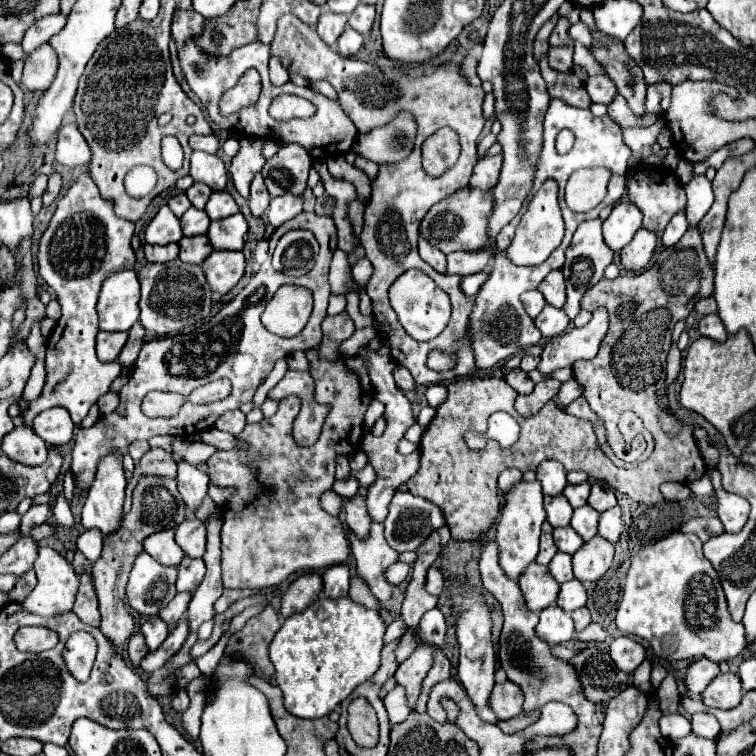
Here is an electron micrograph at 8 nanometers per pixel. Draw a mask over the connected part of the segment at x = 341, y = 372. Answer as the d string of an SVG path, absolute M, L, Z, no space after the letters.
M317 350L305 352L309 360L309 374L315 380L315 398L317 402L331 404L331 414L323 424L323 432L311 448L301 448L293 440L293 420L301 410L301 400L297 396L287 396L279 402L279 410L273 418L263 418L259 424L247 424L237 440L247 444L245 450L231 448L231 450L217 450L209 460L209 478L213 486L233 488L235 492L229 496L227 506L223 510L223 584L225 588L271 588L285 582L295 572L311 572L329 568L335 564L343 564L349 558L349 542L345 526L339 518L327 514L321 504L319 496L325 490L331 490L335 482L335 466L337 454L349 456L355 454L363 436L363 414L373 398L373 386L365 364L359 356L339 356L337 360L325 360L319 356Z

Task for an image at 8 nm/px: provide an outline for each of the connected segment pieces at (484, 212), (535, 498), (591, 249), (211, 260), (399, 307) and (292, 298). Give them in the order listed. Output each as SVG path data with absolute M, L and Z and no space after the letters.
M461 188L455 194L439 200L431 210L425 214L419 226L419 234L439 248L445 255L455 252L455 250L477 250L489 244L487 238L487 218L491 216L491 194L483 194L481 190L471 190L471 188Z
M519 482L507 496L505 506L501 510L499 522L497 522L497 534L495 542L499 548L499 566L503 572L517 580L525 568L535 562L539 552L539 536L541 536L541 524L545 522L545 508L543 508L543 492L539 482Z
M593 218L593 220L581 222L565 252L565 266L563 266L563 274L565 274L565 282L567 282L567 304L563 306L563 310L571 320L581 310L579 302L583 298L583 292L587 292L591 286L595 286L603 278L603 270L611 264L611 260L613 260L613 250L605 244L605 240L601 236L601 220Z
M223 250L213 252L203 264L201 264L207 282L213 292L227 294L243 276L245 272L245 258L243 252L237 250Z
M407 270L401 274L389 289L389 300L396 312L401 326L411 334L411 338L427 342L433 340L449 322L451 304L443 290L435 286L429 276L423 276L421 270Z
M281 286L261 316L263 326L285 338L297 336L312 313L312 297L306 292L310 290L301 286Z

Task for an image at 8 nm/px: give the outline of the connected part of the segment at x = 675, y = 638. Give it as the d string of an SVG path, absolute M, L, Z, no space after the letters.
M675 532L641 548L629 566L615 624L623 634L645 638L663 660L705 656L721 662L741 656L749 648L743 624L733 624L727 618L719 576L701 548L703 542L693 534Z

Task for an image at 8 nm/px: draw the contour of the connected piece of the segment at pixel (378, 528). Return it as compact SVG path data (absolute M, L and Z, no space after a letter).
M371 524L371 538L367 538L367 542L359 542L355 534L349 534L349 540L357 560L357 574L369 582L371 592L381 604L385 604L395 588L395 584L385 578L385 570L399 560L399 554L387 544L383 524Z

